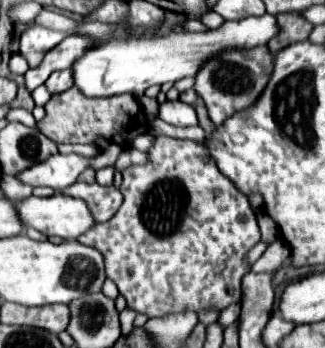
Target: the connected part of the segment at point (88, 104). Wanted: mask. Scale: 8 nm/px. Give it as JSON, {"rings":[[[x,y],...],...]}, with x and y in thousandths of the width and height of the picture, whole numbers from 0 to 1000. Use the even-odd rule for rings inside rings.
{"rings":[[[234,247],[197,259],[191,270],[160,270],[154,293],[135,305],[142,333],[117,351],[117,368],[154,402],[197,414],[289,414],[289,397],[326,397],[369,420],[388,420],[400,362],[425,356],[418,339],[431,328],[431,305],[412,293],[406,270],[369,270],[351,282],[271,282]]]}

